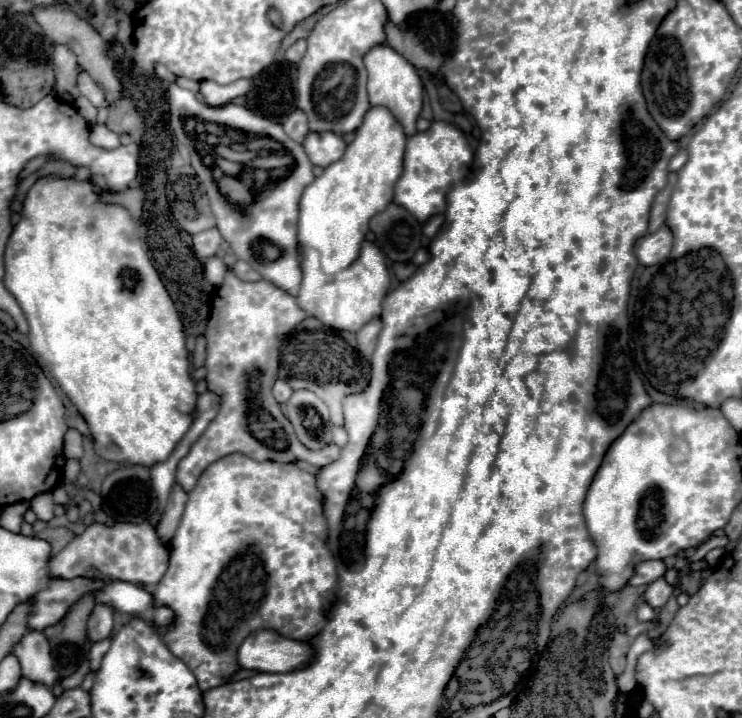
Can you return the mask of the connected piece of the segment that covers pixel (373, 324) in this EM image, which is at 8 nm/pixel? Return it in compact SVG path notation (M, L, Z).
M374 318L366 326L362 326L362 330L358 332L358 352L360 352L360 356L364 356L364 358L372 356L380 330L382 330L380 318Z

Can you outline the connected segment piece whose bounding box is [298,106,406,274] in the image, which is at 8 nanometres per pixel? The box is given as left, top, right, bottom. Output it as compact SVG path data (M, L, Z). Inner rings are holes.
M374 106L366 112L362 126L356 130L356 140L348 144L344 156L324 168L322 176L314 178L302 192L298 202L298 246L320 252L324 274L338 274L358 258L370 218L392 202L394 184L402 174L404 146L402 124L386 108Z

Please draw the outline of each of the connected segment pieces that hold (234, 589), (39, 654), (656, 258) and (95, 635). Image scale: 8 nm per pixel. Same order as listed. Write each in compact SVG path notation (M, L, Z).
M230 454L226 458L220 458L218 462L210 464L202 476L198 478L196 486L188 492L188 502L184 516L180 520L180 526L176 530L176 536L172 540L172 554L170 554L170 566L158 584L154 598L158 604L170 606L176 614L176 622L170 628L158 628L158 634L164 638L172 654L176 654L182 660L188 660L188 668L194 672L200 690L208 690L214 686L220 686L226 682L230 674L240 670L236 664L236 650L242 644L242 640L260 628L274 628L282 636L292 638L292 640L308 640L316 636L326 622L324 612L334 604L336 600L336 562L334 554L330 548L326 548L326 536L328 536L328 526L322 514L322 496L316 488L316 476L310 472L300 470L296 464L280 464L280 462L256 462L252 458L246 458L244 454Z
M44 632L24 634L18 646L14 646L14 656L22 666L22 676L30 678L32 682L52 686L58 680Z
M662 226L654 234L646 234L636 242L636 258L642 266L654 266L664 260L672 250L672 234L668 226Z
M94 606L94 612L88 620L88 636L90 642L98 642L112 636L112 610L108 606Z

